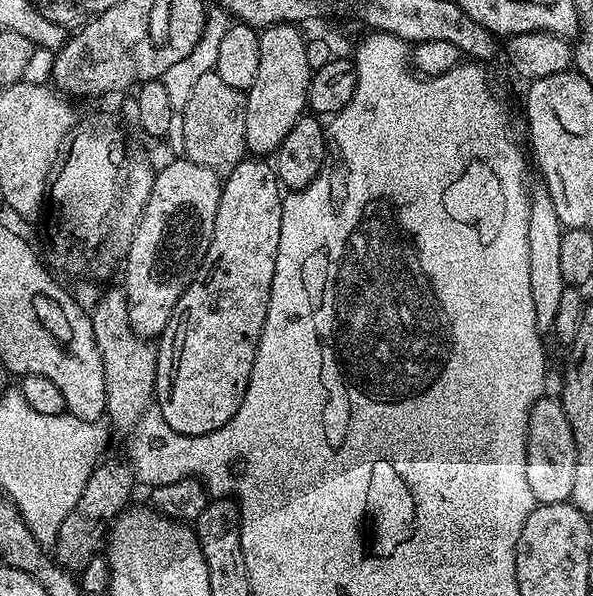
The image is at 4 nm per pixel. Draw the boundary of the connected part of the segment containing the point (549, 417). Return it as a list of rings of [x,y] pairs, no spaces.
[[[561,400],[539,401],[530,408],[530,422],[526,432],[526,462],[528,483],[539,505],[567,503],[572,495],[572,482],[576,480],[576,443],[572,427],[562,412]]]

